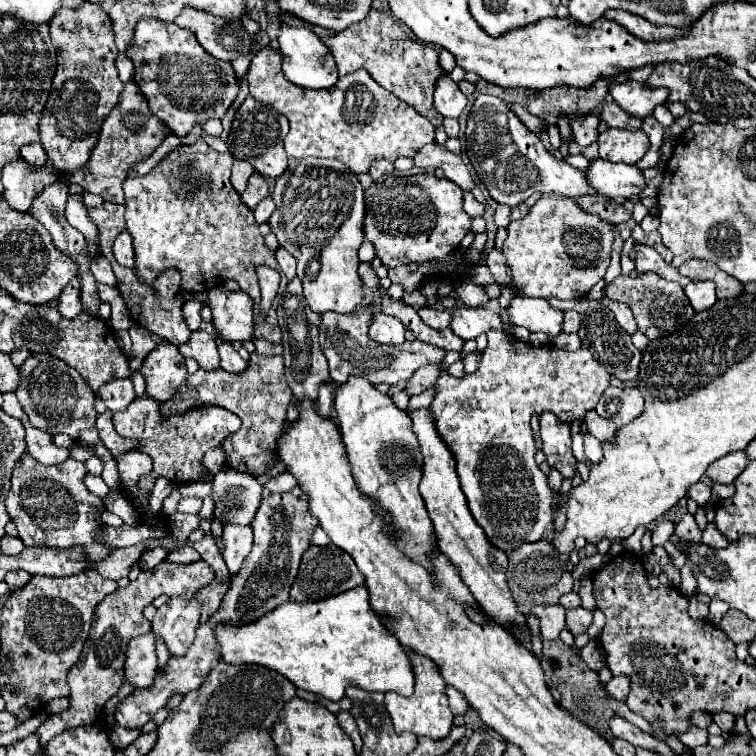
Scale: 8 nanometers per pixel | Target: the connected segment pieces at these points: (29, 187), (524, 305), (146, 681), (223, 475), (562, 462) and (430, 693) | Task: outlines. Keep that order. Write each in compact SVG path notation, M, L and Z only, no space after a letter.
M11 163L3 167L3 199L17 211L27 211L41 187L49 187L57 181L57 173L51 167L31 167L29 163Z
M517 295L513 297L511 305L507 307L507 313L513 321L513 325L527 327L529 331L541 331L551 341L555 335L559 335L563 329L563 311L553 309L545 299L533 299Z
M155 633L139 635L129 641L127 661L125 661L125 677L135 689L151 687L157 671L155 657Z
M231 467L221 469L213 477L213 497L215 497L215 517L221 517L223 523L237 523L237 525L249 525L255 517L255 511L261 503L261 485L253 475L235 471Z
M545 411L541 415L541 441L549 467L557 469L565 479L573 479L577 473L577 459L571 451L571 427L557 419L555 413Z
M403 647L405 653L411 659L413 665L413 673L415 673L415 691L411 697L401 697L397 693L385 693L385 707L391 715L395 733L403 733L403 731L411 731L415 735L425 735L431 739L443 739L449 735L449 729L453 725L453 713L449 709L447 703L447 695L445 695L445 681L437 669L437 665L421 655L415 655L413 651L409 651L409 647Z

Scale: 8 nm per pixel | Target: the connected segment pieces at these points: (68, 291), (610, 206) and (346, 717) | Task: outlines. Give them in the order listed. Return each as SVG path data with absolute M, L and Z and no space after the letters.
M75 277L71 279L71 283L63 289L63 293L59 295L59 313L67 319L79 315L83 311L81 307L81 299L79 299L79 287L81 287L81 279Z
M585 195L585 197L579 197L577 199L577 205L589 213L597 213L599 217L603 217L605 221L609 223L627 223L633 213L627 211L623 205L619 205L617 201L613 199L607 199L603 195Z
M341 711L341 713L339 713L339 725L341 725L341 727L343 727L343 731L353 739L355 751L357 751L357 755L359 755L359 751L361 751L363 743L361 743L359 729L357 729L357 725L355 725L355 719L351 717L351 713L349 713L349 711Z

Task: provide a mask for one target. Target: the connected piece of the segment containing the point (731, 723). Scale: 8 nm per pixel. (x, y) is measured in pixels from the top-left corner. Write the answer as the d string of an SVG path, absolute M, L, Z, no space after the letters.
M717 713L715 717L713 717L713 721L721 727L721 731L725 731L725 733L731 733L733 731L733 727L735 727L735 717L731 715L731 713Z

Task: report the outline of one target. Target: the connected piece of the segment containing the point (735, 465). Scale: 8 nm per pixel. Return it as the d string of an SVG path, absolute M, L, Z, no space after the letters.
M735 451L723 459L717 459L711 463L705 471L705 475L715 483L733 483L733 479L747 467L747 455L745 451Z

